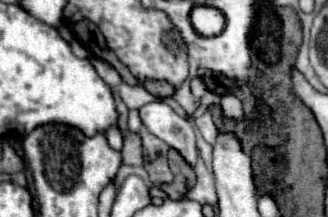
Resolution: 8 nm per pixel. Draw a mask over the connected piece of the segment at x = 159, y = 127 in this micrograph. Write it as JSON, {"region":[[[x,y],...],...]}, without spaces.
{"region":[[[145,104],[139,108],[141,122],[145,128],[177,150],[183,160],[195,168],[197,162],[197,144],[195,144],[195,128],[173,112],[167,104]]]}

